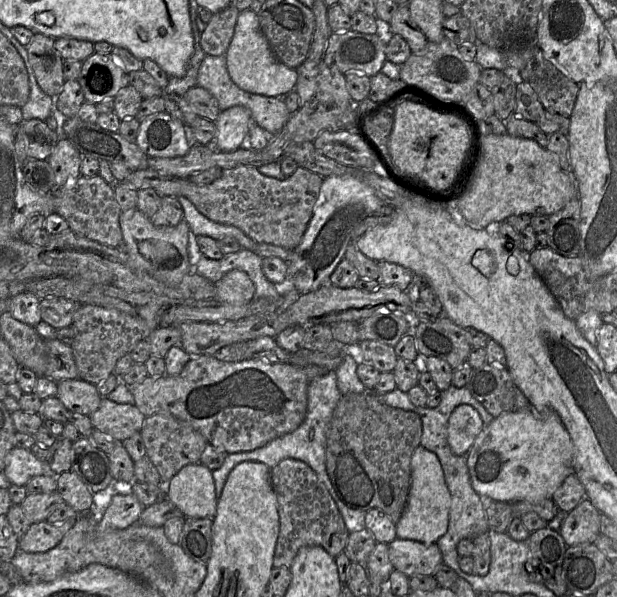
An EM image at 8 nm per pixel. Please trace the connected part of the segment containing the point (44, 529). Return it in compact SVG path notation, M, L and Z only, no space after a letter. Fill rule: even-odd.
M72 518L60 524L50 524L46 521L31 524L19 539L19 550L27 553L41 553L54 548L76 521L77 518Z

